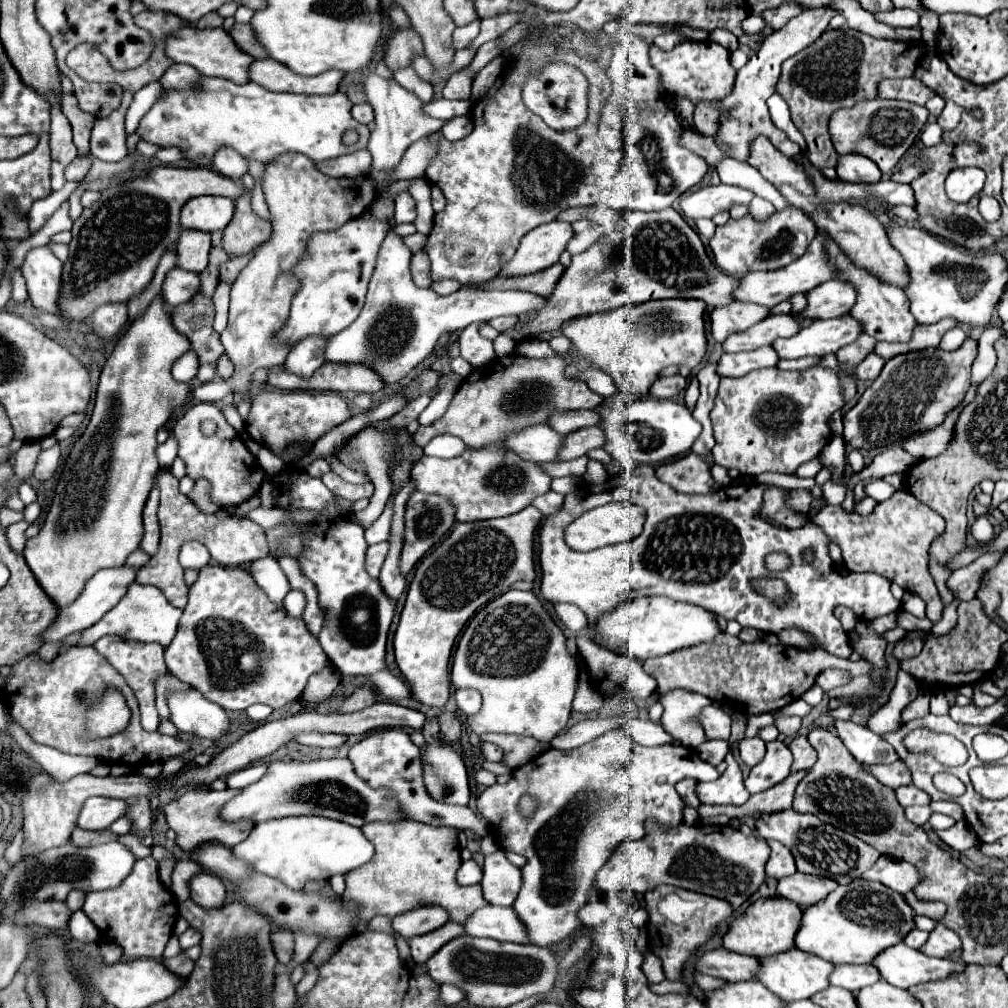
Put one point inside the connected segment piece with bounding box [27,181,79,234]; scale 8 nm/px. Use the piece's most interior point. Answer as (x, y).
(42, 210)

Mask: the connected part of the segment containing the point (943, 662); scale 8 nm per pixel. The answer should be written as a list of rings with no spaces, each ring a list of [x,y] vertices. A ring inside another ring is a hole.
[[[971,599],[959,605],[957,625],[943,637],[927,637],[921,655],[901,661],[901,669],[913,675],[929,691],[935,689],[935,683],[937,687],[959,687],[993,671],[995,651],[1001,651],[1001,645],[1005,641],[1007,633],[1003,633],[1003,629],[999,629],[999,625],[995,625],[993,621],[987,621],[987,617],[983,617],[983,611],[979,609],[979,601]]]

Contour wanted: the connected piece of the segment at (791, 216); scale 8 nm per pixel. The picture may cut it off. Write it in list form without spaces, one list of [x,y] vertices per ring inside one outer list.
[[[795,207],[775,211],[775,215],[769,219],[755,219],[751,213],[747,213],[741,219],[729,219],[725,225],[719,225],[715,235],[709,239],[709,247],[713,251],[715,265],[725,275],[743,277],[745,273],[757,269],[775,271],[791,265],[807,251],[807,245],[815,237],[813,227],[811,217],[805,217],[805,213]]]

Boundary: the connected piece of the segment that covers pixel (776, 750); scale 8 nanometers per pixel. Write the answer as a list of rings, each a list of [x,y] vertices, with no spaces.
[[[775,739],[767,743],[767,753],[763,757],[761,763],[757,763],[749,777],[745,779],[745,787],[747,791],[753,793],[761,793],[773,785],[777,785],[779,781],[783,781],[789,773],[791,773],[791,751],[787,747],[787,743]]]

